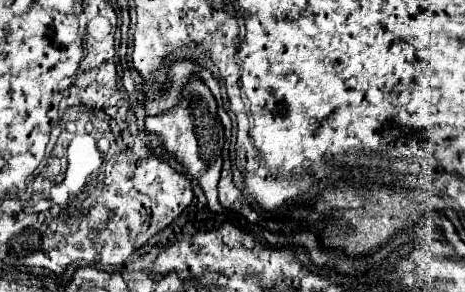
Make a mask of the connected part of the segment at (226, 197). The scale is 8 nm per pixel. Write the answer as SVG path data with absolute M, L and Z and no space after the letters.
M231 170L223 172L221 174L221 180L219 180L219 200L221 204L227 208L227 210L233 210L235 208L235 202L241 198L241 192L235 188L233 184L233 178L231 178Z

